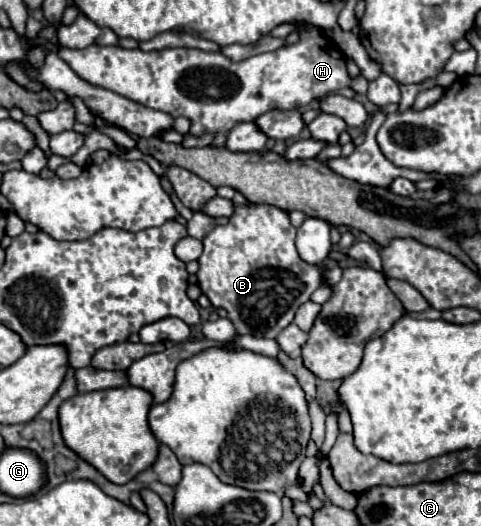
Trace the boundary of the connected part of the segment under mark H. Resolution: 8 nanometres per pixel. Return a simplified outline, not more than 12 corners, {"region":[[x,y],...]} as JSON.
{"region":[[319,28],[231,62],[91,44],[57,56],[89,84],[225,146],[239,122],[349,80]]}

